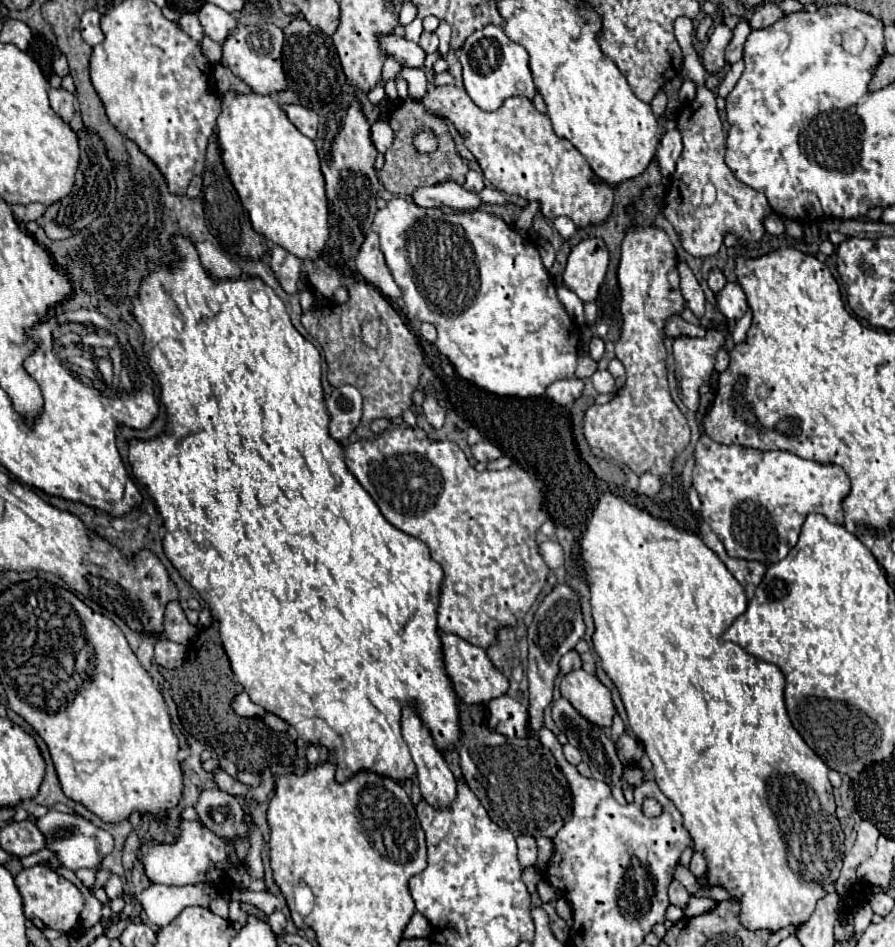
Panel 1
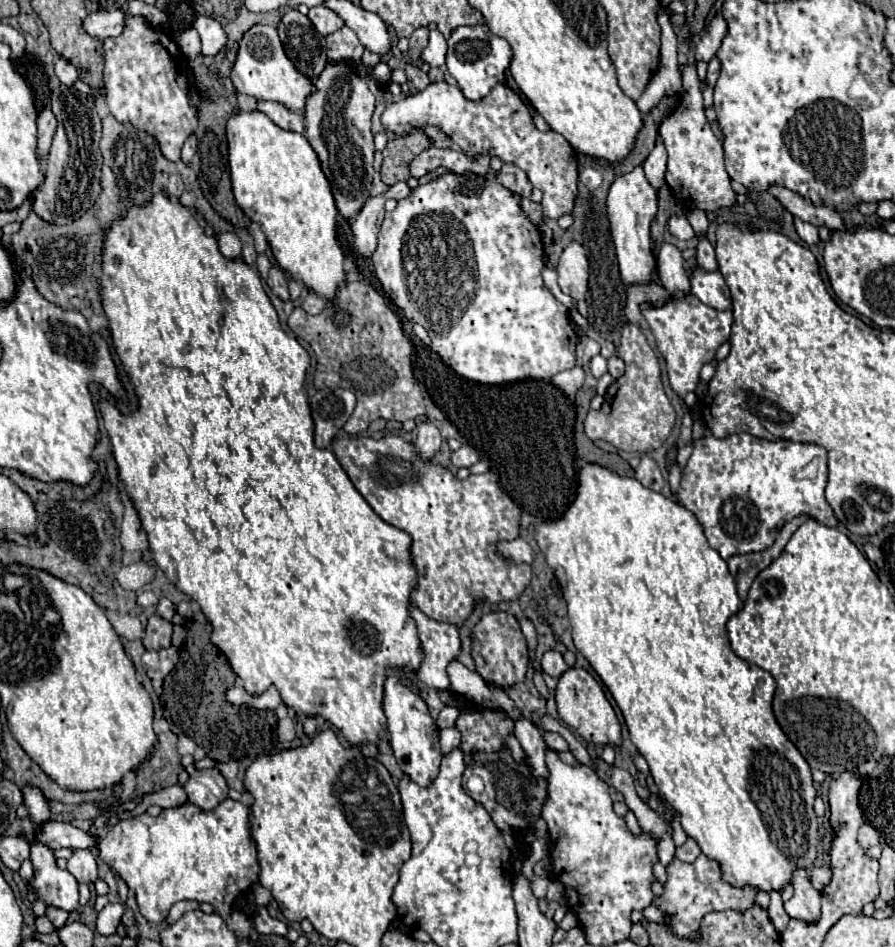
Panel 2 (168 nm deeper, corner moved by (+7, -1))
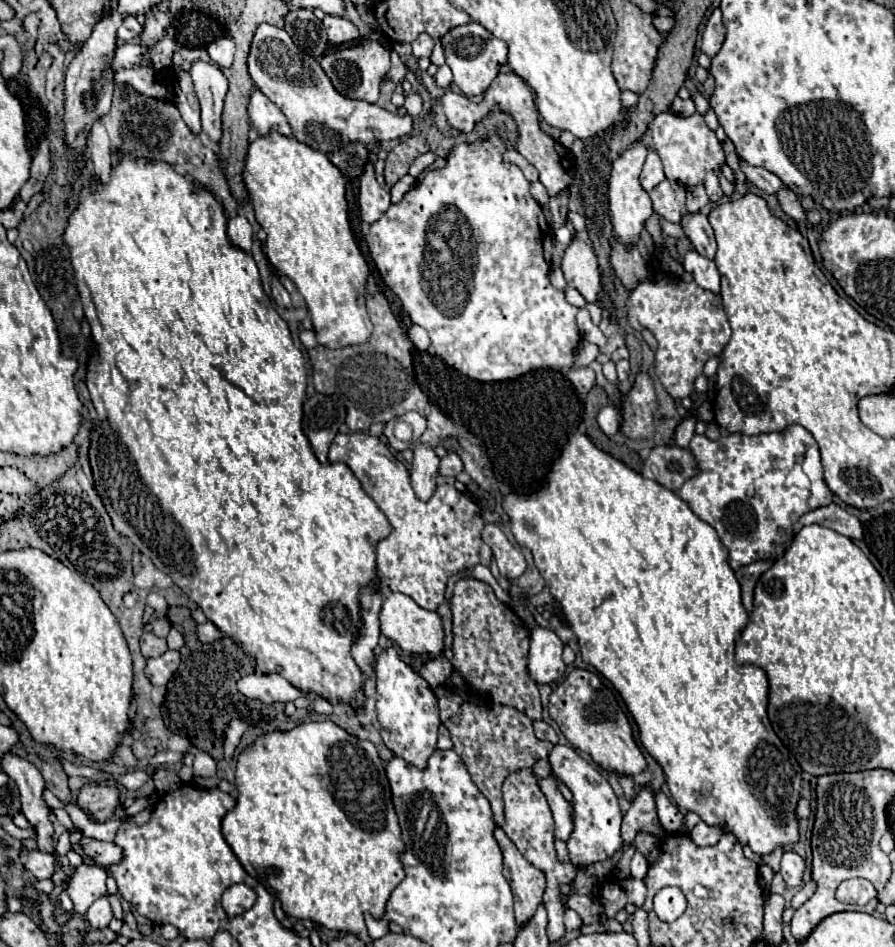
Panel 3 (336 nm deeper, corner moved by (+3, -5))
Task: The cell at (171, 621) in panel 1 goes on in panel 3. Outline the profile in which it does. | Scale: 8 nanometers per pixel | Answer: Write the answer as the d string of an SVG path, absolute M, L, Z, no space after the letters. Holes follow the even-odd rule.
M144 633L140 637L140 649L142 649L142 655L150 659L150 657L160 657L168 647L166 647L166 639L160 639L152 633Z

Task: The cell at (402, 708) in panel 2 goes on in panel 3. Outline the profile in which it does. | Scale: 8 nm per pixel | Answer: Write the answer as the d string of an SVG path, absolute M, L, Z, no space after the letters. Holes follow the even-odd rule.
M386 647L376 657L376 711L382 727L386 747L416 767L424 767L428 757L436 751L436 737L440 727L436 695L426 679L402 661L396 647Z

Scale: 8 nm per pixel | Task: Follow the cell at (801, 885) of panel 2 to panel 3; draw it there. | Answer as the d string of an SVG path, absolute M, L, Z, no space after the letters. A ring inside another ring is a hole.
M792 849L784 851L784 855L782 855L782 863L780 863L780 873L782 873L786 885L790 885L790 887L800 885L804 869L806 869L804 859L802 859L798 853L794 853Z

